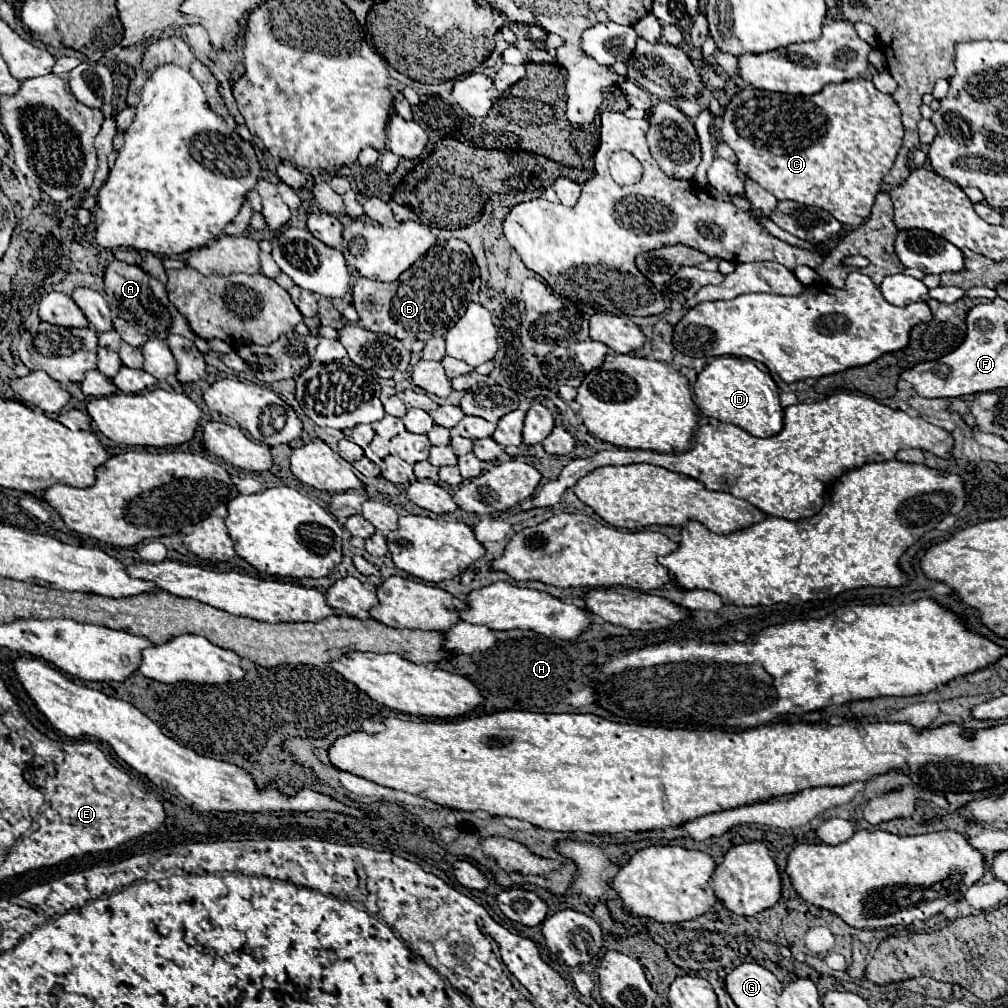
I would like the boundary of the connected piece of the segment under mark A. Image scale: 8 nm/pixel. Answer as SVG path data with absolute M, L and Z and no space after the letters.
M118 260L108 264L104 272L104 292L108 296L112 314L130 322L130 326L134 326L140 334L146 334L148 338L162 338L162 340L166 340L172 334L180 334L190 340L196 338L196 334L188 326L188 320L168 300L168 292L164 284L152 278L150 274L146 274L140 266L132 266Z

